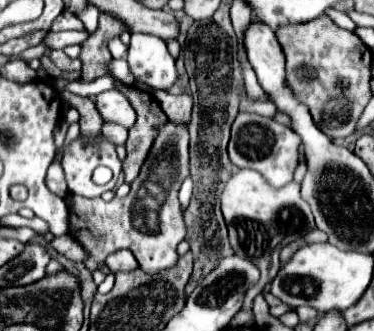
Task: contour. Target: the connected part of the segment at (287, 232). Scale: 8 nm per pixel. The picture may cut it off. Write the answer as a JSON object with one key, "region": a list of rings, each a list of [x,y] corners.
{"region":[[[241,169],[235,173],[221,193],[221,211],[229,229],[229,241],[235,255],[245,257],[261,267],[261,279],[245,293],[241,311],[251,311],[253,299],[273,281],[279,269],[279,251],[285,245],[285,237],[301,237],[313,229],[313,213],[307,201],[299,193],[299,185],[293,181],[285,189],[273,189],[265,185],[265,179],[251,169]]]}

